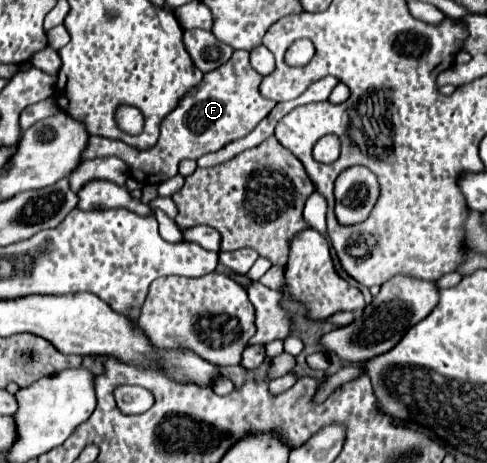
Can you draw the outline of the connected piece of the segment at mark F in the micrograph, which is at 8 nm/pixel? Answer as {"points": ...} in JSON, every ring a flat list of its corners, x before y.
{"points":[[234,50,228,64,204,74,202,82,194,90,190,90,182,98,180,106,164,118,160,140,154,148,138,152,136,148,124,144,122,140,90,136,88,146,82,152,82,160,116,156,128,164,130,174,136,182,142,182,142,184,166,182,168,178,178,174,178,164,182,160,186,158,198,160,200,156,208,152,216,152,224,148,232,140,244,138,248,132,256,128,256,124,264,116,268,116,268,112,276,106,276,102,260,96,258,92,260,82,262,82,262,76,250,66,248,52]]}

